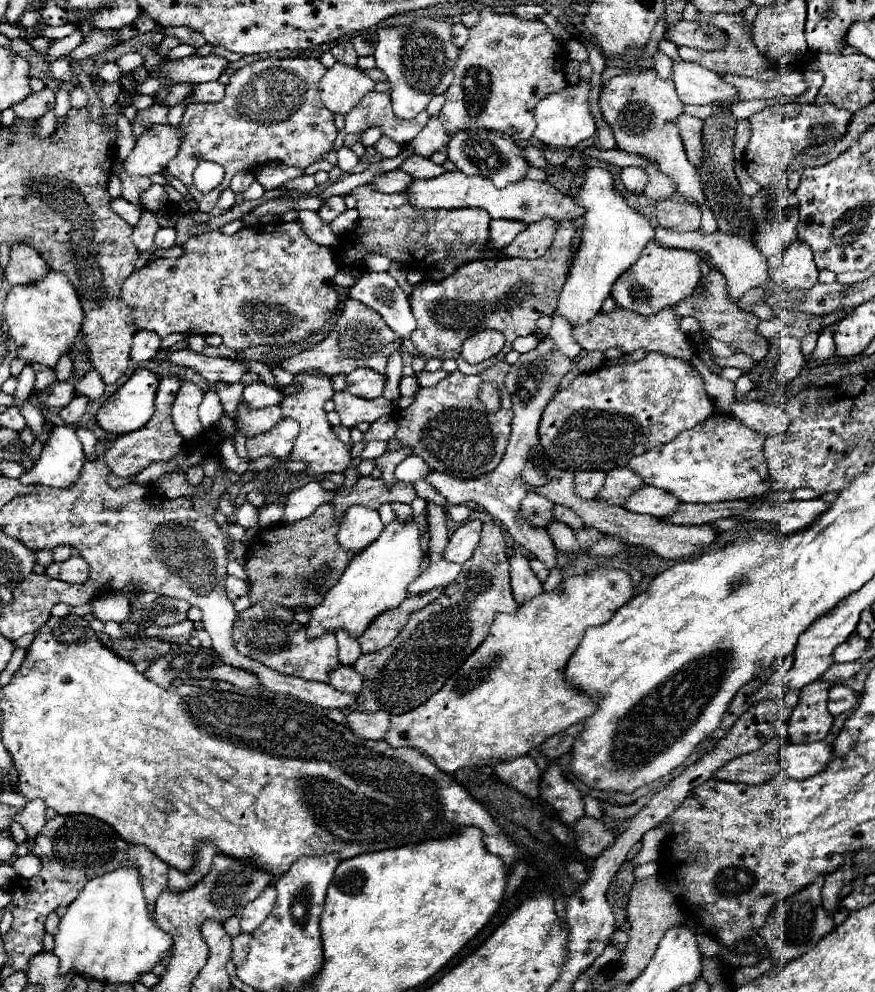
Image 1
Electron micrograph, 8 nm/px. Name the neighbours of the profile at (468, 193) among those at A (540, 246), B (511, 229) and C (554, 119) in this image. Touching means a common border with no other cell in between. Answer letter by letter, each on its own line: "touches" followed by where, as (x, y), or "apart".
A: touches (543, 219)
B: touches (510, 220)
C: apart

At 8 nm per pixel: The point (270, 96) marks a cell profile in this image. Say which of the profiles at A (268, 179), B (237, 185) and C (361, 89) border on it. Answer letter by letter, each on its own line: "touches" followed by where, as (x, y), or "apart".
A: touches (280, 162)
B: touches (236, 172)
C: touches (319, 94)

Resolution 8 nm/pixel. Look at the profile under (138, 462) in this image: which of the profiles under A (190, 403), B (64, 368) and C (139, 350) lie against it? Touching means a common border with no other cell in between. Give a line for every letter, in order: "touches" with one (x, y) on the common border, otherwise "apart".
A: touches (174, 424)
B: apart
C: apart

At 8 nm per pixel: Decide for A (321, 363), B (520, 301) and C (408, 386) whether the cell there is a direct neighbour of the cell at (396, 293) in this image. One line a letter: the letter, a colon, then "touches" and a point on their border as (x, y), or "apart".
A: touches (378, 313)
B: touches (413, 316)
C: apart

